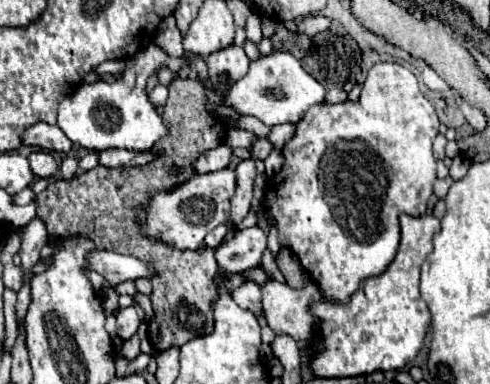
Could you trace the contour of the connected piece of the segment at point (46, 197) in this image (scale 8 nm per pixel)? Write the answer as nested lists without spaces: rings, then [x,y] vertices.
[[[174,80],[168,90],[170,98],[162,108],[162,120],[168,126],[168,134],[150,148],[150,152],[156,154],[152,162],[140,168],[92,168],[82,176],[76,176],[72,182],[52,180],[52,184],[36,196],[38,218],[44,222],[52,238],[86,236],[98,248],[130,254],[144,264],[154,266],[156,272],[150,276],[154,316],[148,322],[148,338],[154,352],[164,352],[170,346],[182,346],[196,336],[212,332],[212,302],[216,298],[216,286],[208,280],[208,274],[214,276],[214,272],[218,272],[218,264],[212,248],[206,248],[204,252],[180,250],[160,238],[144,236],[144,206],[156,192],[166,192],[188,182],[196,174],[196,158],[202,152],[220,146],[228,132],[228,124],[206,110],[206,94],[200,84]]]

